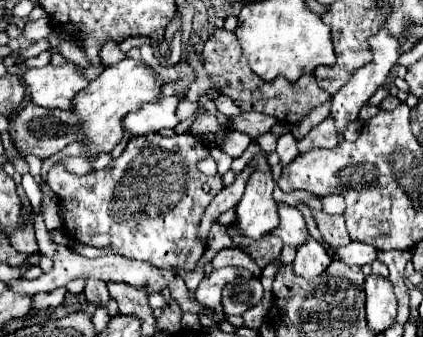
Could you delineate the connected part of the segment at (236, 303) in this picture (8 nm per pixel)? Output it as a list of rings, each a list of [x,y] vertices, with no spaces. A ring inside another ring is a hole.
[[[237,279],[225,285],[221,307],[225,315],[243,315],[255,301],[261,301],[263,287],[257,279]]]

